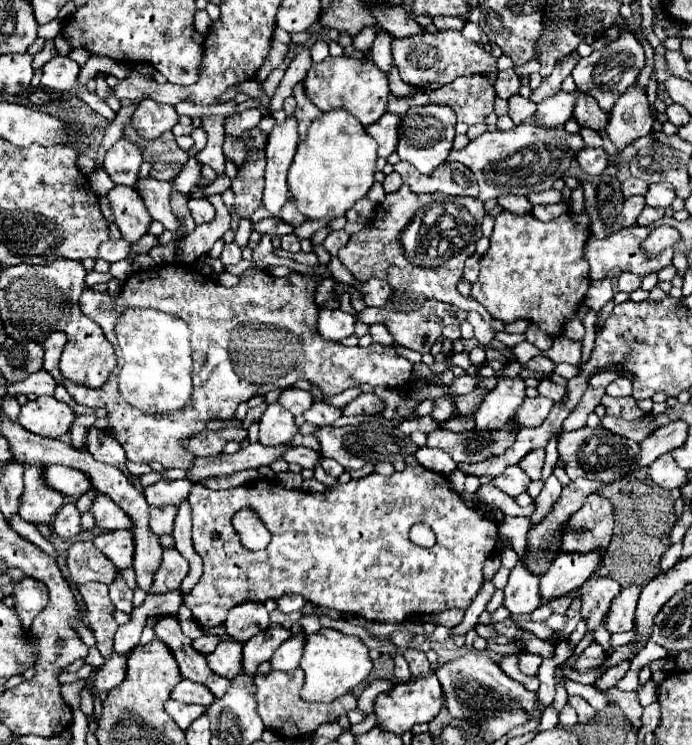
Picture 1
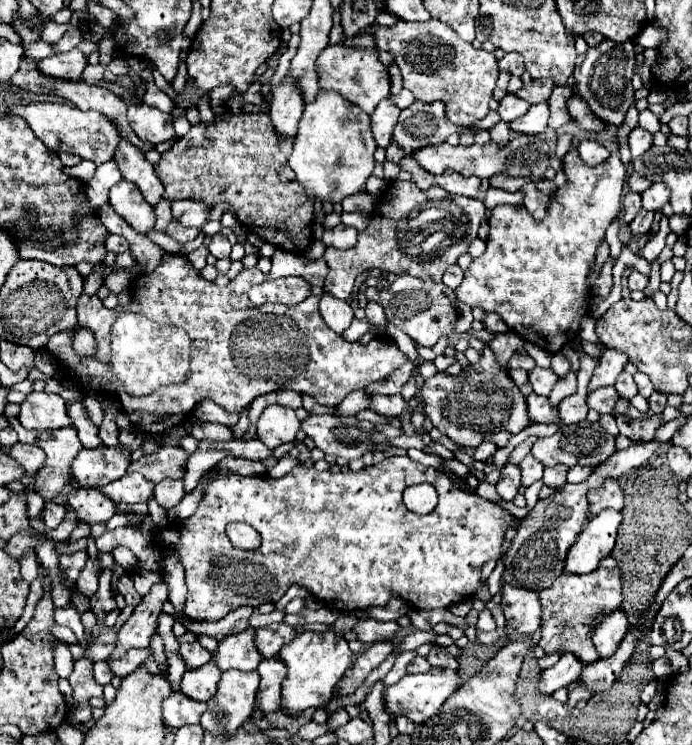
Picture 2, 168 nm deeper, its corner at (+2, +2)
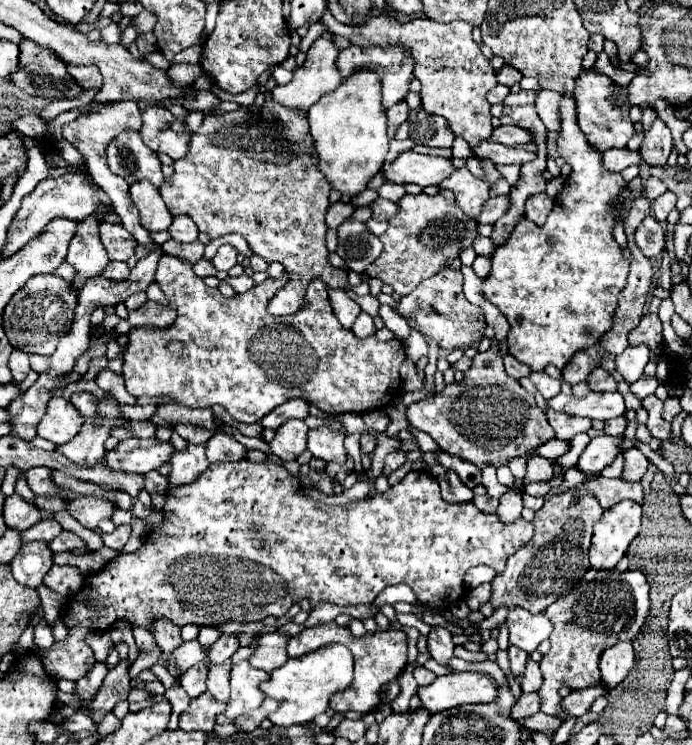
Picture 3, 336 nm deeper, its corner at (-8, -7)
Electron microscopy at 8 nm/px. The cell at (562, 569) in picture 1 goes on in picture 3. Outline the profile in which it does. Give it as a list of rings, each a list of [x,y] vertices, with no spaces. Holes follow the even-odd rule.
[[[625,500],[603,512],[593,528],[589,564],[595,570],[613,570],[641,530],[641,506]]]

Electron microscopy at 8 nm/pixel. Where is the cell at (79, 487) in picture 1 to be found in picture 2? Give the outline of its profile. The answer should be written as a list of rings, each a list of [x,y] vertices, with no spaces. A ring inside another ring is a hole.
[[[121,443],[117,447],[95,447],[81,449],[81,453],[73,461],[71,477],[81,487],[97,487],[105,485],[105,481],[115,481],[123,477],[131,463],[131,451]]]

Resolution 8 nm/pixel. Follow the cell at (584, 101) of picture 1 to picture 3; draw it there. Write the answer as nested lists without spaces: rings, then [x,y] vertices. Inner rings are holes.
[[[539,90],[535,108],[537,114],[541,116],[545,128],[549,132],[559,132],[559,92],[551,92],[551,90]]]

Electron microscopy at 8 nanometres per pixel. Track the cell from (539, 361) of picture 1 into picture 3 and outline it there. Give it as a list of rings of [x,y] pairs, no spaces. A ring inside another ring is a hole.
[[[505,354],[505,370],[507,370],[507,374],[513,376],[515,380],[525,378],[525,376],[531,374],[531,368],[529,368],[527,364],[523,364],[523,362],[517,362],[511,354]]]

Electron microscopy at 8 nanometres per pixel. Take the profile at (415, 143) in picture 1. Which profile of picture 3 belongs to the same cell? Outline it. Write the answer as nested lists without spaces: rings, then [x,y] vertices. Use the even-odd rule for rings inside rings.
[[[419,110],[415,122],[409,124],[409,138],[415,144],[429,148],[451,148],[455,134],[451,134],[451,128],[443,116],[433,116]]]

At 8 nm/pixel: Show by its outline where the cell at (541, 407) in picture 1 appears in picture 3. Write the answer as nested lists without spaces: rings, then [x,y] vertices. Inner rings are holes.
[[[547,410],[547,420],[553,426],[557,438],[561,440],[571,440],[579,432],[587,432],[591,428],[589,418],[579,418],[579,416],[569,416],[569,414],[559,414],[557,410]]]

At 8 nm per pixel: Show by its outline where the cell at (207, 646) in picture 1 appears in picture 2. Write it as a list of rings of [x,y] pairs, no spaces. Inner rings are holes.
[[[197,641],[193,643],[183,643],[181,649],[179,649],[181,657],[183,657],[183,663],[187,667],[187,671],[193,671],[193,669],[199,669],[201,665],[205,665],[209,659],[211,659],[211,653],[207,649],[203,649]]]

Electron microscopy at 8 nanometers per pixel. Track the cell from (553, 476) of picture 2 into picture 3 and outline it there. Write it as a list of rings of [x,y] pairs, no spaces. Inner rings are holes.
[[[599,436],[589,442],[585,452],[581,454],[577,462],[577,470],[581,474],[591,474],[591,472],[601,472],[605,466],[613,462],[613,458],[621,452],[617,436]]]

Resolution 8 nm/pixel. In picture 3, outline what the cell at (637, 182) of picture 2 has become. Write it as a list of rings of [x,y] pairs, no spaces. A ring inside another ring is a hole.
[[[647,178],[645,180],[645,184],[643,184],[645,188],[645,192],[643,192],[643,196],[647,198],[647,200],[655,200],[655,198],[659,198],[663,192],[667,192],[667,186],[663,184],[663,182],[659,182],[659,178]]]

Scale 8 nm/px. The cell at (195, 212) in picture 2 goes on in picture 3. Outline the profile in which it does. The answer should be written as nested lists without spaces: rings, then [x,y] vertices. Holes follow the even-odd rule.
[[[183,214],[179,218],[173,218],[169,234],[177,242],[195,242],[199,236],[199,230],[197,230],[195,222],[191,222],[191,218],[187,218],[187,214]]]

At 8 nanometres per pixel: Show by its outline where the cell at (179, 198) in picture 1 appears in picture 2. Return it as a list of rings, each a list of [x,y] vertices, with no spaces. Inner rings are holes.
[[[171,221],[165,233],[167,233],[171,239],[179,241],[179,243],[189,243],[189,241],[193,241],[193,239],[199,235],[199,229],[185,229],[185,227],[177,225],[175,221]]]

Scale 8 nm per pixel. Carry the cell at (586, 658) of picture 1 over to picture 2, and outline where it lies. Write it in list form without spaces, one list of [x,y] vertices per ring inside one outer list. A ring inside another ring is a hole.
[[[565,653],[561,655],[561,659],[545,669],[539,675],[539,683],[537,683],[537,691],[539,693],[553,693],[561,687],[567,687],[571,681],[577,679],[577,673],[581,673],[583,663],[573,655],[573,653]]]

